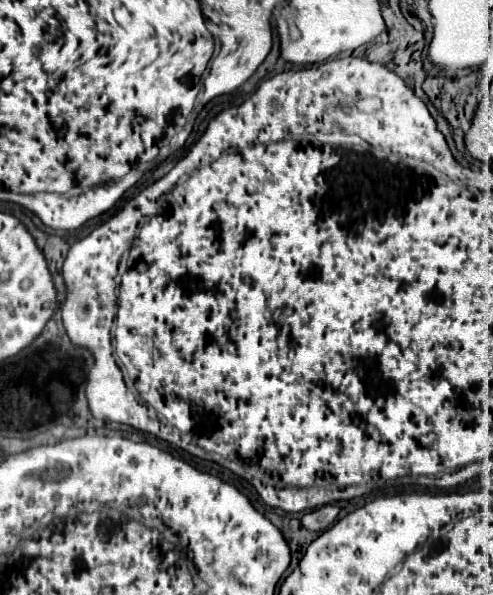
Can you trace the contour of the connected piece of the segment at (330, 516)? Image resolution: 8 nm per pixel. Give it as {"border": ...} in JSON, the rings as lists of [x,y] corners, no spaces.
{"border":[[[336,504],[320,506],[320,508],[316,508],[312,512],[306,512],[302,516],[302,526],[306,526],[308,530],[326,530],[328,526],[334,524],[338,512],[340,512],[340,508]]]}

